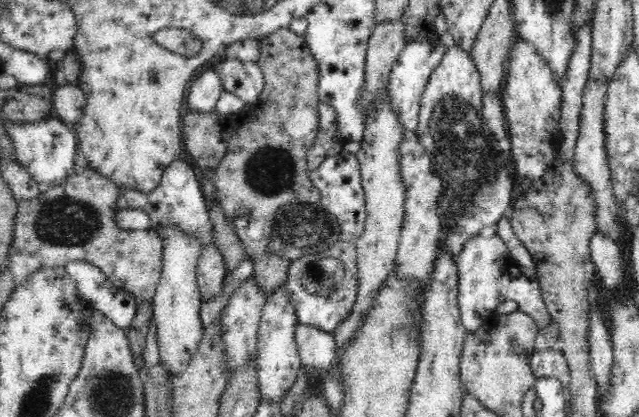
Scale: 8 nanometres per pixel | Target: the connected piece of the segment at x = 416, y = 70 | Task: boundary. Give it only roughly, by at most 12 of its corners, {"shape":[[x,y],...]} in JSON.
{"shape":[[405,43],[389,77],[390,106],[416,132],[423,91],[447,47]]}

